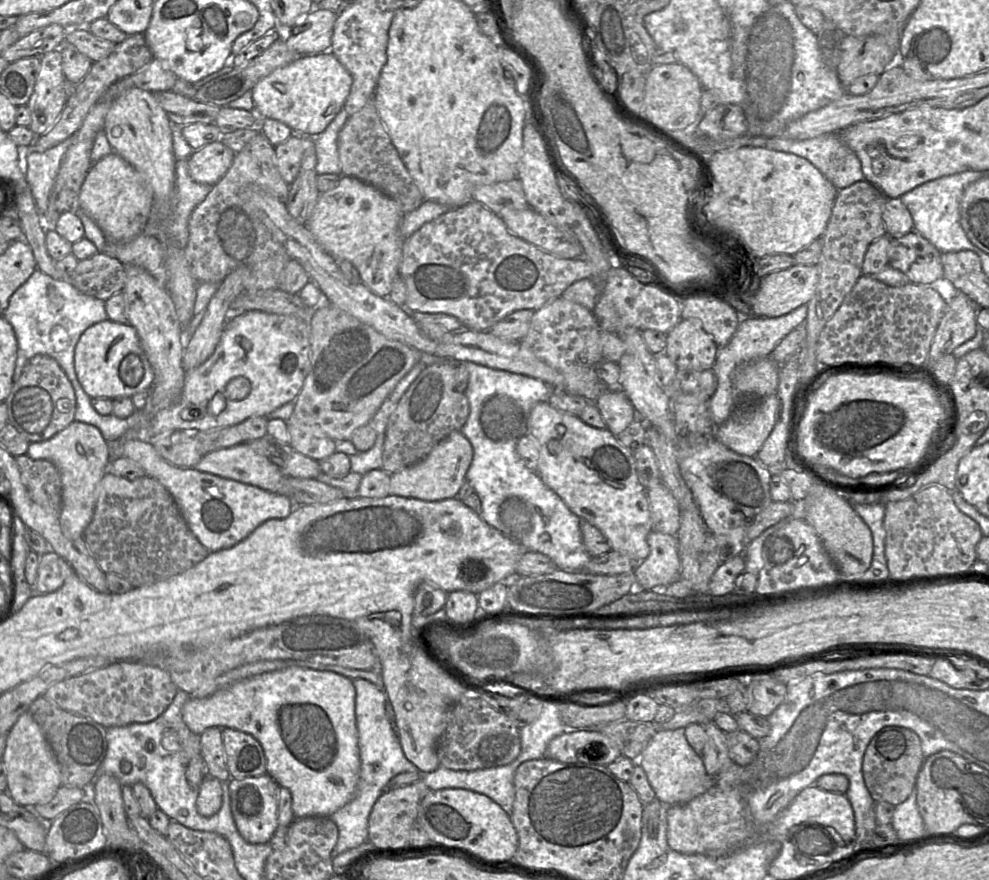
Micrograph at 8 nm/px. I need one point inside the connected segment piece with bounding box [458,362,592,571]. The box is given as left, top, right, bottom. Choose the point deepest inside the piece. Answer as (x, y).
(515, 501)

